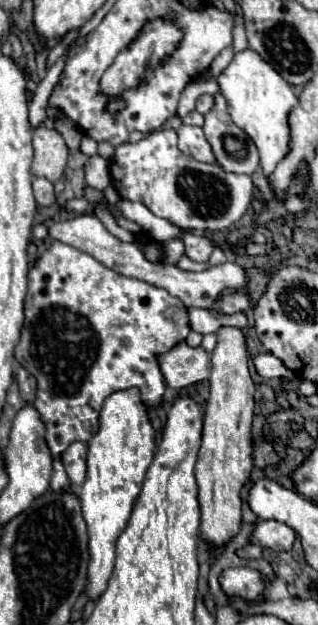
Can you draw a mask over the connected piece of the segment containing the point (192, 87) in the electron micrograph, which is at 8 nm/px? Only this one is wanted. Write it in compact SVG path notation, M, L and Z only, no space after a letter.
M198 80L198 82L190 82L190 84L184 88L182 96L180 96L180 102L178 102L178 116L184 118L186 114L190 114L190 112L194 110L194 104L196 104L198 96L202 96L202 94L206 94L206 92L208 92L208 94L220 92L218 82L216 82L216 80Z

